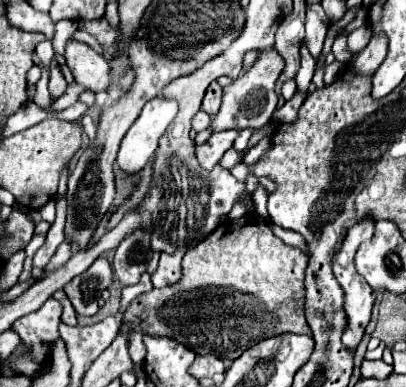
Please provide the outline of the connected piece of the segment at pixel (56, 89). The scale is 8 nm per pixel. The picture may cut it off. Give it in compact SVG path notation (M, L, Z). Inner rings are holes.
M52 67L50 69L50 93L54 97L60 97L66 91L67 82L64 81L64 77L62 77L62 73L60 73L60 69L58 67Z

